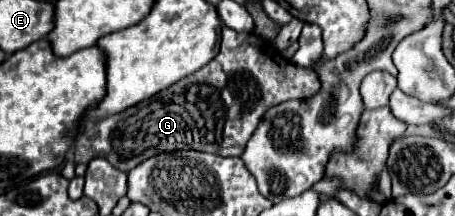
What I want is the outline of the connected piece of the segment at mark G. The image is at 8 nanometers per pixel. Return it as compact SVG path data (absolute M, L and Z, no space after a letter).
M223 25L219 53L203 69L183 77L175 85L137 103L131 109L105 117L97 125L89 125L87 133L85 131L81 133L79 143L75 141L75 161L87 163L93 157L103 155L119 171L129 171L141 161L165 151L193 149L193 151L215 153L221 157L239 157L243 153L247 139L251 137L259 119L269 107L289 99L307 99L317 91L319 91L319 79L315 71L281 59L277 49L257 33L235 33L235 29Z

